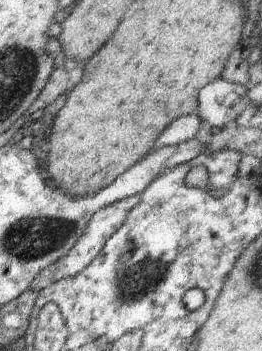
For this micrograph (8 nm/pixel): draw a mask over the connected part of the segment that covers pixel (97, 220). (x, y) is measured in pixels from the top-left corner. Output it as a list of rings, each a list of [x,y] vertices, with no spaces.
[[[134,195],[98,210],[98,212],[90,218],[90,222],[86,224],[84,234],[82,234],[82,236],[80,236],[80,240],[72,246],[72,250],[70,250],[64,258],[60,258],[58,262],[54,262],[54,264],[46,266],[46,268],[44,268],[44,270],[42,270],[42,272],[40,272],[40,274],[38,274],[38,276],[34,279],[34,282],[30,284],[29,289],[39,292],[55,282],[62,280],[62,278],[70,278],[72,276],[76,276],[78,272],[82,272],[82,270],[84,270],[84,268],[86,268],[86,266],[89,265],[90,262],[98,256],[98,254],[100,254],[100,251],[106,244],[106,240],[114,234],[115,230],[118,230],[118,228],[122,226],[123,222],[126,222],[128,213],[135,206],[138,206],[138,204],[140,204],[140,195]]]

